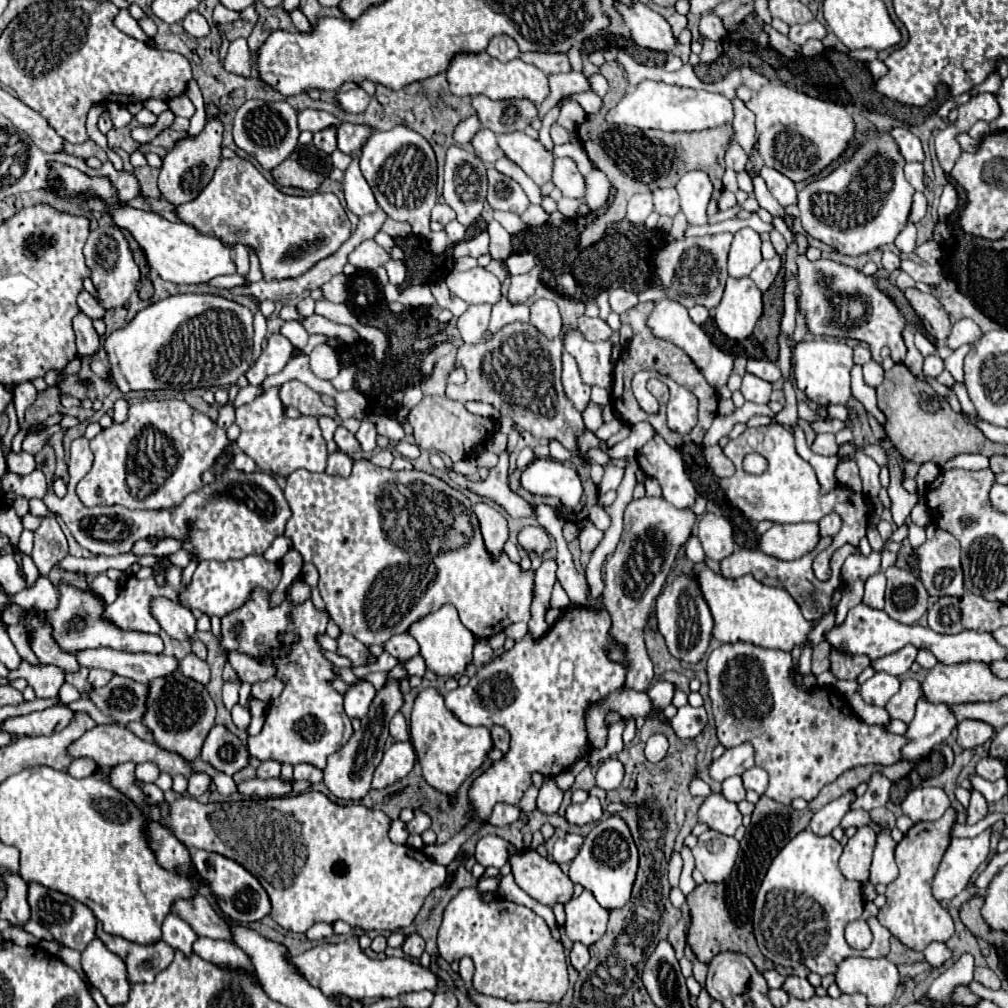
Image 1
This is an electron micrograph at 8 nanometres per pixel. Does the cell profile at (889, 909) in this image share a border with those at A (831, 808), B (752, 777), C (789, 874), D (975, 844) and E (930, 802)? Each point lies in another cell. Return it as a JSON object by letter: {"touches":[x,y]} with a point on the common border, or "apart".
{"A":"apart","B":"apart","C":{"touches":[884,926]},"D":{"touches":[936,872]},"E":{"touches":[934,820]}}

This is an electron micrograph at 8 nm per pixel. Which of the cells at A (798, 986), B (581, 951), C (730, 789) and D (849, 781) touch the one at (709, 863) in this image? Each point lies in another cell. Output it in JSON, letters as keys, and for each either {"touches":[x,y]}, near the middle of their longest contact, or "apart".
{"A":"apart","B":"apart","C":"apart","D":{"touches":[731,870]}}

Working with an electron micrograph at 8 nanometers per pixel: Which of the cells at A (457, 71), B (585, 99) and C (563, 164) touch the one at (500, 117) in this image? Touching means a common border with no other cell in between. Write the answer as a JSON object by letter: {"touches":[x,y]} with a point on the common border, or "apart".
{"A":{"touches":[506,99]},"B":"apart","C":"apart"}

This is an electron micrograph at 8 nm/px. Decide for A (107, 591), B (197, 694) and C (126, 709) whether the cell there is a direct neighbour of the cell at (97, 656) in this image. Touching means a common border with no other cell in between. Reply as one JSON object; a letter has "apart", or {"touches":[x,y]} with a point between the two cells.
{"A":"apart","B":{"touches":[162,677]},"C":{"touches":[131,678]}}

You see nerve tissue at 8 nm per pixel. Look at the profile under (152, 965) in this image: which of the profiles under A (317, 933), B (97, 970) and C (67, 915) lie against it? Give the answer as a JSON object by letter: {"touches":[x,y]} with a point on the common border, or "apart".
{"A":"apart","B":{"touches":[118,956]},"C":{"touches":[95,929]}}

